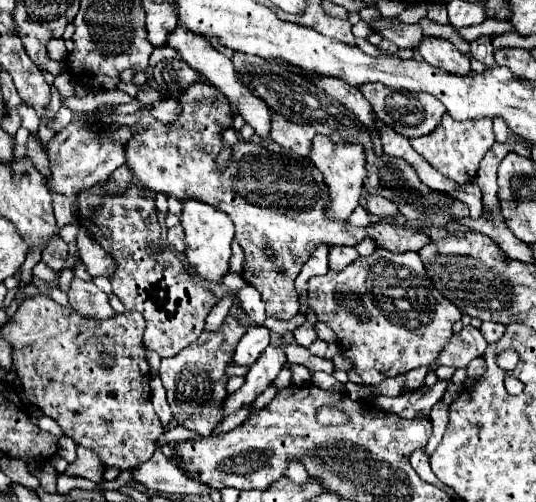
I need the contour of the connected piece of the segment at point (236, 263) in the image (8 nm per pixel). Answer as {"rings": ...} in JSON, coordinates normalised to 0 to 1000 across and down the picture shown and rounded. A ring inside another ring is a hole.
{"rings":[[[435,478],[435,486],[431,486],[431,494],[435,494],[435,506],[431,506],[431,514],[427,514],[427,538],[431,542],[450,542],[453,538],[453,518],[457,518],[457,506],[453,506],[453,494]]]}

